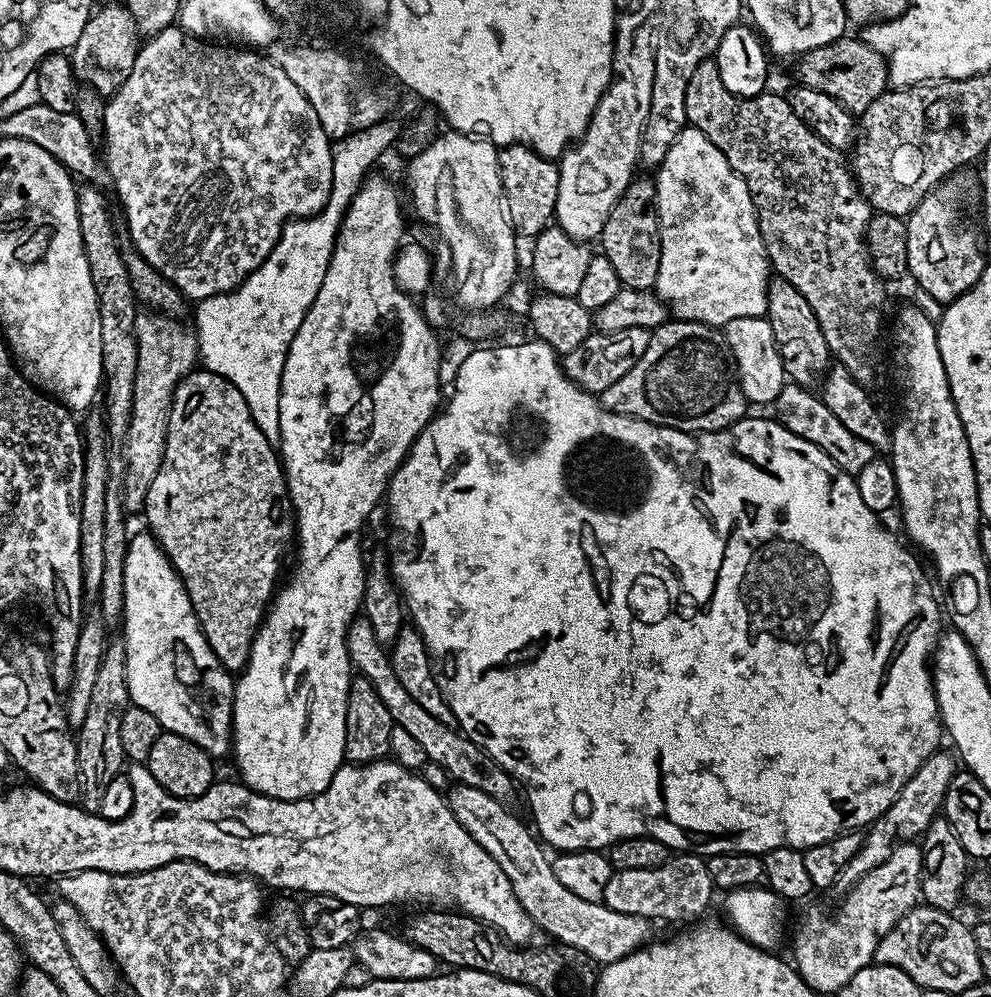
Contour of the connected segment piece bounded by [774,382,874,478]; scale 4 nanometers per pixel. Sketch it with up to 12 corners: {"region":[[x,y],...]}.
{"region":[[784,383],[775,419],[854,478],[874,459],[813,389]]}

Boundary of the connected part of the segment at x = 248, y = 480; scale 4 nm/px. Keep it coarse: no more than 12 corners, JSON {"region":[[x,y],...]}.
{"region":[[173,390],[142,516],[210,650],[243,672],[294,540],[238,394]]}

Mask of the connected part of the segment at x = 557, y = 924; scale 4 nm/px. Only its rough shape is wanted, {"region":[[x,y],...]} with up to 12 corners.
{"region":[[456,784],[448,808],[541,933],[613,964],[653,921],[578,898],[537,833]]}

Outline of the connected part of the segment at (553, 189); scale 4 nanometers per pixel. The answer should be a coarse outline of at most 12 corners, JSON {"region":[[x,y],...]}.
{"region":[[525,144],[498,151],[517,237],[549,227],[559,163]]}

